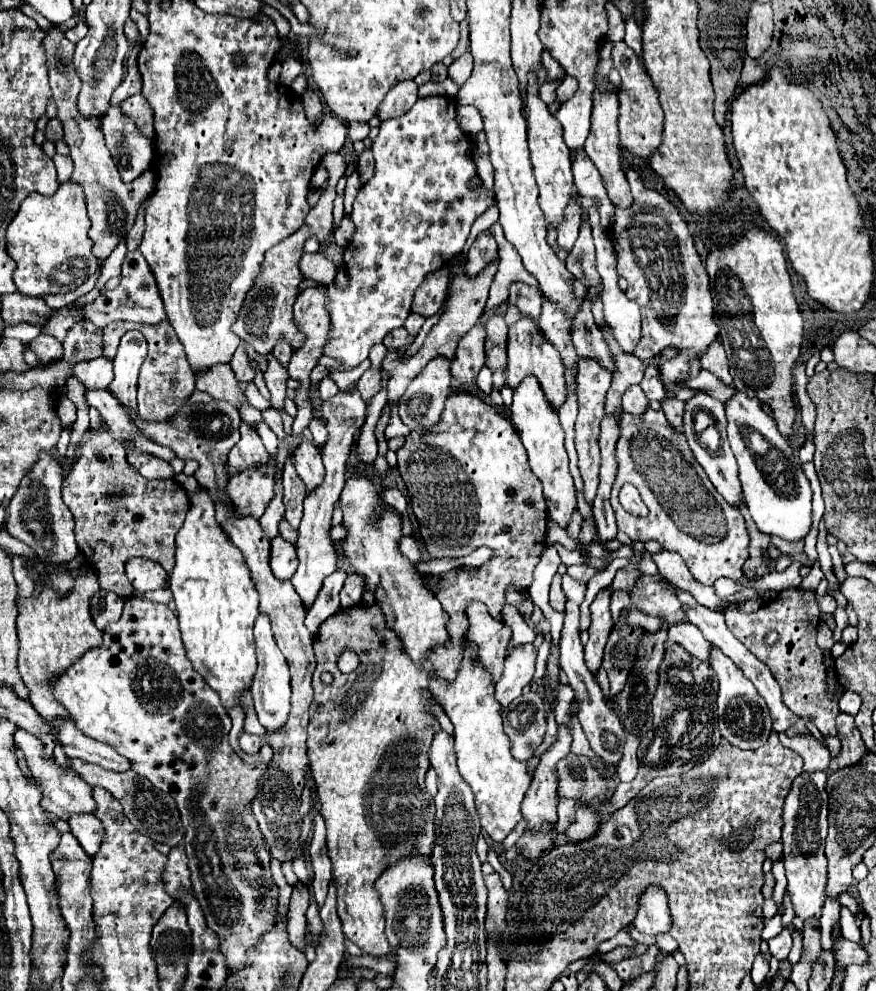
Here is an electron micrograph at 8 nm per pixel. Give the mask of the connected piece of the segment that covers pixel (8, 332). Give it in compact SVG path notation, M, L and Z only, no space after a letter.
M20 323L20 327L8 327L4 329L4 337L14 337L20 339L24 345L28 345L32 339L36 339L40 335L42 327L30 327L28 323Z

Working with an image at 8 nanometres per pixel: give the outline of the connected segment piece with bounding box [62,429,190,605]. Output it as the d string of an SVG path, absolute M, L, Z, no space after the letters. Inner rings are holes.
M106 429L98 431L92 439L78 447L78 457L66 475L62 499L72 511L76 527L78 547L96 571L100 589L114 591L122 597L148 597L157 603L170 603L172 592L169 588L136 593L128 585L124 565L130 558L152 559L170 572L175 564L176 533L180 531L184 517L190 509L188 495L174 481L148 481L136 473L126 461L126 447L116 443ZM112 483L120 483L124 489L112 493Z

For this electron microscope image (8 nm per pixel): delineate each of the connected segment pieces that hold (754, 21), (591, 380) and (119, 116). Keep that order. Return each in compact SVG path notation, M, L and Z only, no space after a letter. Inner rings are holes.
M752 3L750 9L750 19L748 19L748 37L746 37L746 53L752 59L758 59L772 41L772 31L774 31L774 21L772 21L772 9L770 5L764 3Z
M588 359L578 361L578 419L576 419L576 451L580 457L580 473L584 479L584 497L588 503L594 501L596 497L596 487L598 487L598 467L600 467L600 447L598 447L598 437L600 437L600 423L604 419L604 401L606 401L606 391L612 383L612 375L608 371L602 371L598 363L592 363Z
M122 107L108 109L102 123L102 133L106 133L106 147L118 165L122 181L130 183L148 169L154 159L152 141L146 139L136 123L124 115Z

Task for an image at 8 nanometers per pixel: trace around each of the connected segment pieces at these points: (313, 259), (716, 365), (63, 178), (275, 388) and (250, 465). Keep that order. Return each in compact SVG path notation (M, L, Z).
M312 253L312 255L304 255L302 257L302 271L308 279L322 283L322 285L332 285L336 279L336 271L338 265L334 265L334 261L330 261L328 257L324 257L322 253Z
M716 339L700 359L701 367L716 375L724 385L732 385L732 375L728 371L728 361L722 343Z
M56 153L56 155L52 157L52 161L54 161L56 169L58 169L58 181L60 181L60 184L70 180L74 170L74 165L70 156L58 155L58 153Z
M266 355L270 365L268 371L264 373L266 387L270 391L270 405L276 411L284 411L284 401L286 401L286 381L290 379L288 371L276 361L274 355Z
M246 423L240 425L240 443L232 447L232 451L228 453L228 465L234 467L236 471L244 471L244 469L256 469L262 467L264 463L268 463L270 455L262 443L262 439L258 437L258 433L254 429L250 429Z

